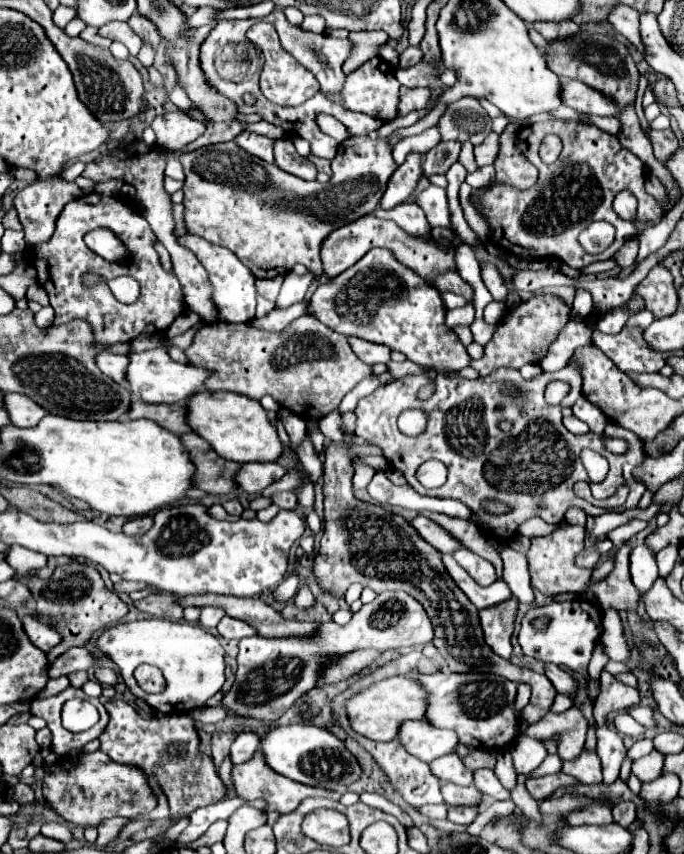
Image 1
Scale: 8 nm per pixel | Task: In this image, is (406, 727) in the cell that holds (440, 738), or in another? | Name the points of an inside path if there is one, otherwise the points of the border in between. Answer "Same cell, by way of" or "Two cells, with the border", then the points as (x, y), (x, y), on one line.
Same cell, by way of (423, 737)

